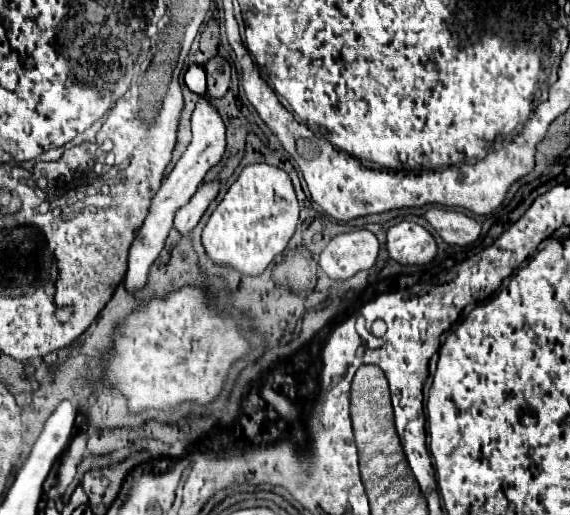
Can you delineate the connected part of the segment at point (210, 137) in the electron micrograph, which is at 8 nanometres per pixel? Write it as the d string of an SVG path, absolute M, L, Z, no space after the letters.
M203 94L195 106L195 112L191 118L191 128L193 128L193 142L189 144L185 154L181 156L181 160L175 164L169 178L161 184L157 196L153 198L149 216L145 218L145 224L141 226L141 230L139 230L131 250L129 250L129 270L125 274L125 286L129 292L133 292L135 288L141 288L145 284L151 264L157 260L159 252L165 246L165 238L173 226L175 212L189 202L189 198L195 194L197 186L203 182L209 168L213 168L225 152L225 124L223 124L217 108L211 104L207 94Z

